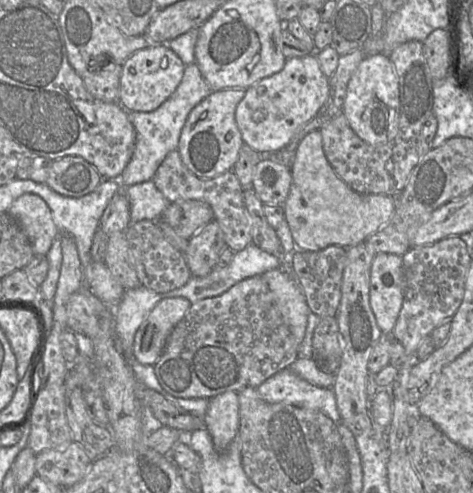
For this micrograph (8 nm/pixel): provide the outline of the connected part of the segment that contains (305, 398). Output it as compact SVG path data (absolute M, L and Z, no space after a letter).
M289 367L265 380L256 391L267 403L286 403L318 410L336 425L342 422L332 388L315 386L295 374Z

